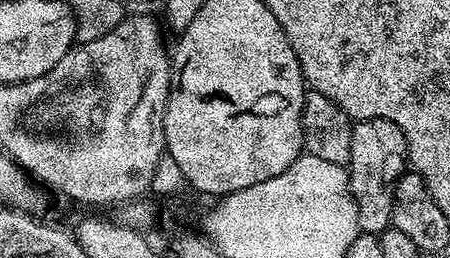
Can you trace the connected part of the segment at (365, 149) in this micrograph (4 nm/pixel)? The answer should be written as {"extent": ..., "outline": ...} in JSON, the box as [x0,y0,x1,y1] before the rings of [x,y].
{"extent":[350,119,408,236],"outline":[[[364,119],[355,122],[350,129],[350,192],[354,203],[358,206],[358,229],[364,235],[381,236],[385,227],[391,226],[392,205],[394,204],[394,190],[398,178],[408,167],[406,154],[406,135],[392,121],[387,119]]]}

